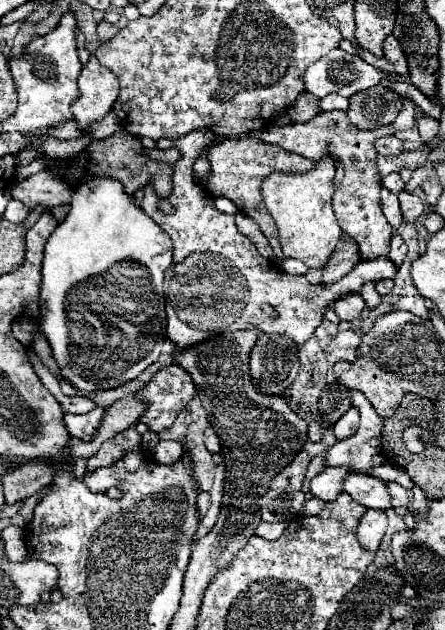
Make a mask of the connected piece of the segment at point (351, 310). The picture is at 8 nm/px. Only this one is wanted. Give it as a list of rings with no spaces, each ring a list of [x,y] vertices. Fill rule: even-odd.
[[[349,292],[341,298],[337,298],[337,302],[333,302],[333,310],[337,312],[337,316],[341,320],[349,320],[353,322],[353,328],[359,328],[361,326],[361,310],[365,308],[365,300],[361,298],[361,294],[355,294],[355,292]]]

